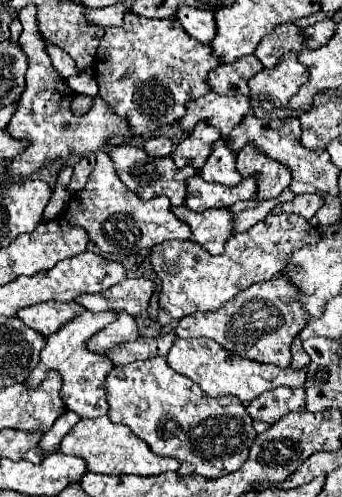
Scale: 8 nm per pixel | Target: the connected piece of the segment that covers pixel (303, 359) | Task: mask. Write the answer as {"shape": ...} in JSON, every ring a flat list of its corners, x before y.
{"shape":[[296,336,294,342,292,342,292,366,302,368,302,366,308,366,308,362,310,362,310,358,308,358,308,354,304,352,302,344,300,344,300,338]]}

